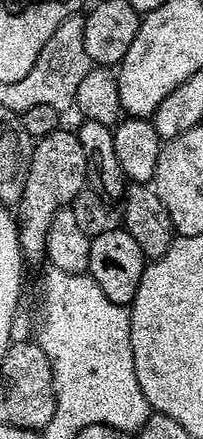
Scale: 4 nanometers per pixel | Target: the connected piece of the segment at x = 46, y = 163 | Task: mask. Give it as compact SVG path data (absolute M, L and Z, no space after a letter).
M60 128L36 141L35 151L29 160L25 176L25 192L17 203L19 247L24 263L42 263L46 259L46 240L49 236L49 224L53 224L53 216L57 216L59 210L70 207L74 198L86 186L85 148L81 148L81 140L74 129Z

